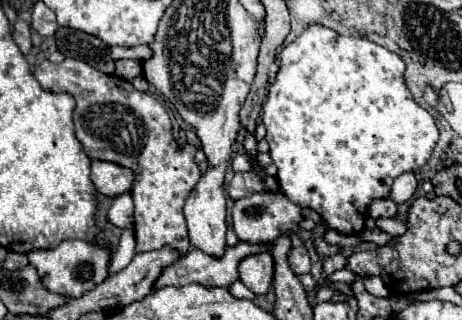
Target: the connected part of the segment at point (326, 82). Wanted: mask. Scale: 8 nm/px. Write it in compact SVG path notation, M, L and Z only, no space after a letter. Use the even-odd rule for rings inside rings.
M318 24L308 26L292 44L284 46L282 52L280 52L280 70L278 70L278 74L276 74L274 84L272 84L270 90L268 90L268 98L266 98L264 106L262 106L262 122L264 122L264 126L266 126L266 140L268 140L268 144L270 144L270 156L272 156L274 164L276 164L276 168L278 168L276 178L278 178L278 184L280 184L282 192L284 192L286 198L292 200L294 204L312 208L312 210L318 212L320 218L322 218L322 222L318 222L318 224L314 226L314 230L312 230L314 248L316 248L318 256L322 256L322 258L330 258L330 256L334 256L334 254L338 254L338 252L342 250L338 244L330 244L330 242L324 240L326 230L334 230L334 232L344 234L344 236L352 236L352 234L364 232L364 228L366 228L366 214L368 214L370 204L372 204L374 200L384 200L384 198L388 198L388 196L390 196L392 182L394 182L402 172L410 172L410 170L414 170L414 168L422 168L422 166L428 162L428 158L430 158L430 154L432 154L432 150L434 150L434 146L436 146L436 142L438 142L438 128L436 128L436 122L434 122L434 118L432 118L422 106L418 106L416 100L412 98L412 94L410 94L410 90L408 90L406 82L404 82L404 72L406 72L406 64L404 64L404 60L402 60L398 54L394 54L394 52L390 52L390 50L386 50L386 48L382 48L382 46L370 42L370 40L342 36L342 34L334 32L334 30L330 30L330 28L326 28L326 26L318 26Z

